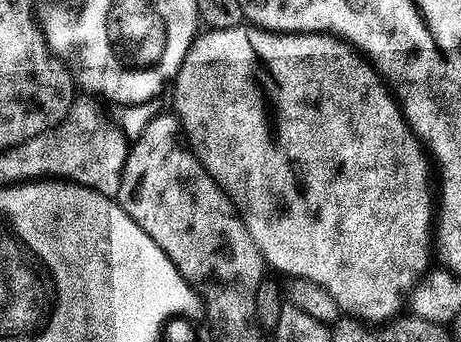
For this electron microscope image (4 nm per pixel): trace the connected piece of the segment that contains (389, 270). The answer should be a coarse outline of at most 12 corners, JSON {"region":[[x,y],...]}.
{"region":[[199,31],[172,81],[263,261],[393,321],[431,157],[325,32]]}

